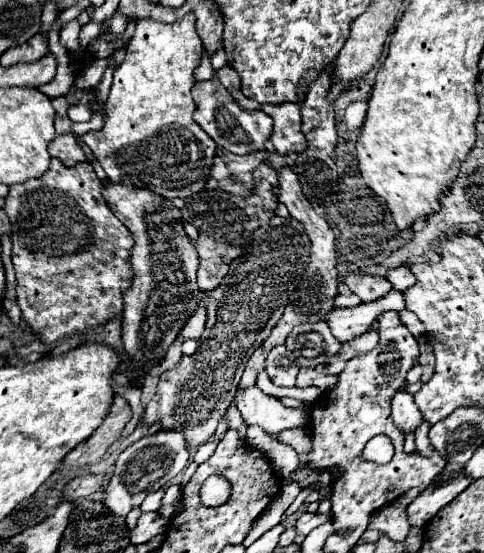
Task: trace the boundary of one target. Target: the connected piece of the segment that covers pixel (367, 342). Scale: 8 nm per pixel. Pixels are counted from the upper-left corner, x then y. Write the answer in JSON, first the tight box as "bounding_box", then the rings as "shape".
{"bounding_box":[344,329,378,359],"shape":[[[370,329],[368,333],[352,339],[350,343],[344,343],[344,345],[350,345],[350,355],[348,355],[348,359],[350,359],[350,357],[356,357],[356,355],[360,355],[360,353],[370,351],[376,343],[378,343],[378,331],[376,331],[376,329]]]}

